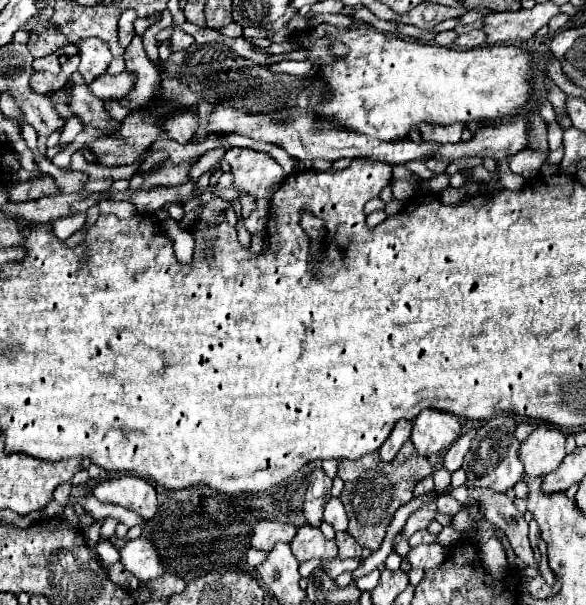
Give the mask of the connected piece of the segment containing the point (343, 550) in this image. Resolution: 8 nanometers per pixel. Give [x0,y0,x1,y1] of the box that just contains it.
[336,531,362,559]

